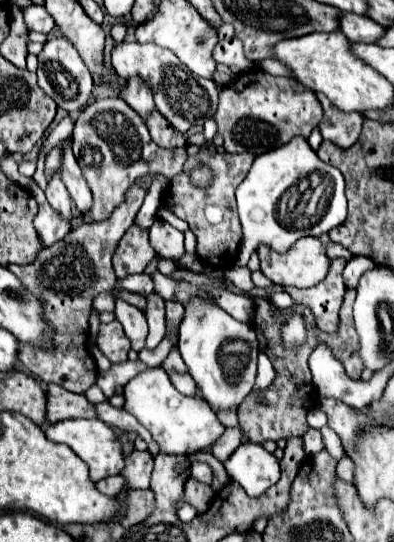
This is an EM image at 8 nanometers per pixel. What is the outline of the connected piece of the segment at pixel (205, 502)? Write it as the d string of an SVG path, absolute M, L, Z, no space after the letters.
M188 479L186 481L186 485L184 485L184 495L182 495L182 499L178 501L178 503L174 503L176 505L176 509L180 509L182 505L192 505L198 513L204 513L208 507L210 507L210 503L212 503L212 499L214 499L214 491L210 489L210 485L206 485L206 483L200 483L200 481L196 481L196 479Z

